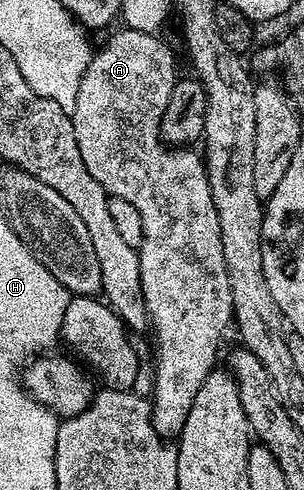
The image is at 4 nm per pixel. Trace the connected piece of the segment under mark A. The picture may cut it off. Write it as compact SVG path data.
M129 29L122 31L113 30L104 48L93 54L90 65L78 85L78 97L74 101L74 109L71 111L72 124L74 125L74 141L78 141L78 153L82 153L82 161L94 177L104 186L109 195L117 195L125 201L130 201L134 209L138 209L138 217L142 217L142 245L138 248L140 253L140 276L142 277L142 297L146 301L146 313L150 324L151 334L156 334L156 376L153 377L152 395L152 424L159 435L165 437L179 436L182 425L186 425L186 413L190 413L190 405L194 405L194 397L198 389L202 389L202 381L217 366L216 354L220 351L220 342L224 339L224 330L230 327L232 318L232 298L230 297L230 277L226 273L226 257L222 257L222 229L218 225L218 209L214 209L214 201L210 197L210 181L204 168L204 160L199 150L177 149L168 146L160 138L160 122L162 113L166 109L166 101L170 97L170 89L174 89L178 78L176 72L176 59L172 51L159 38L159 34L150 32L136 32Z

